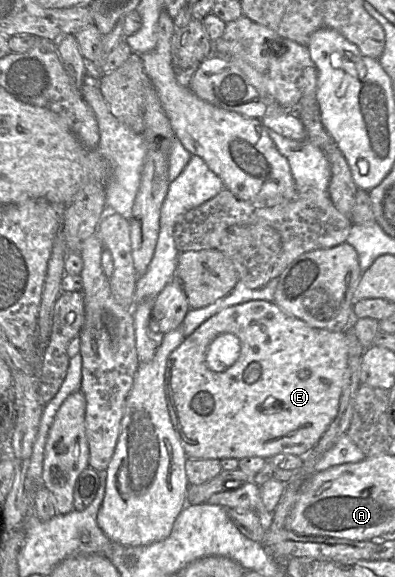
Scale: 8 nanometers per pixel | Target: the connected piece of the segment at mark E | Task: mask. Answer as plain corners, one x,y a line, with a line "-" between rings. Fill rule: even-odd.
250,300
233,305
207,319
170,353
164,376
164,390
170,420
178,433
187,458
190,459
235,458
240,460
247,457
262,457
270,460
280,453
303,457
317,444
338,414
343,385
346,382
347,366
348,342
345,331
329,331
310,326
303,320
288,314
274,302
-
268,397
278,400
277,408
266,409
264,407
264,402

